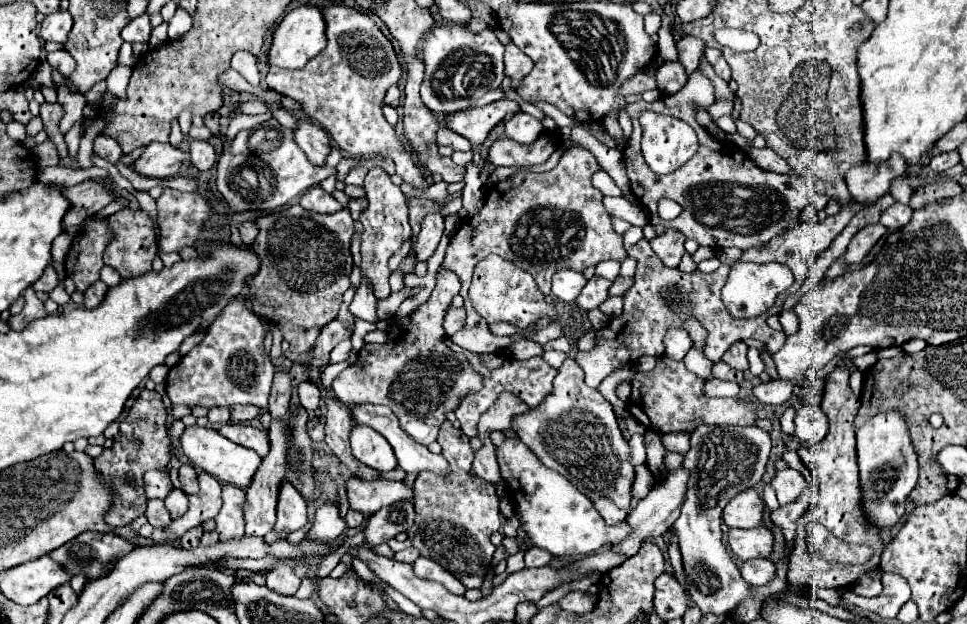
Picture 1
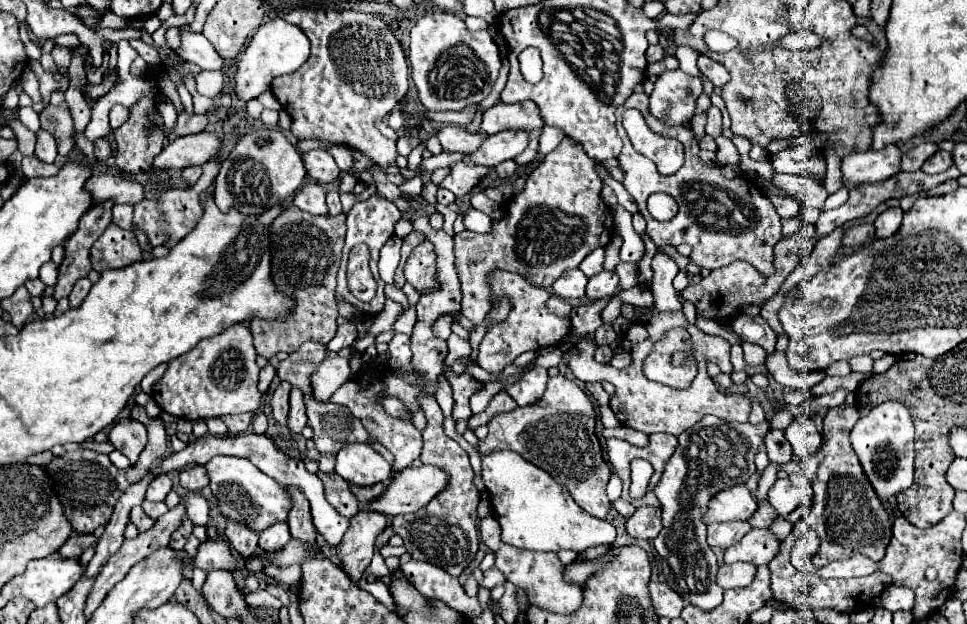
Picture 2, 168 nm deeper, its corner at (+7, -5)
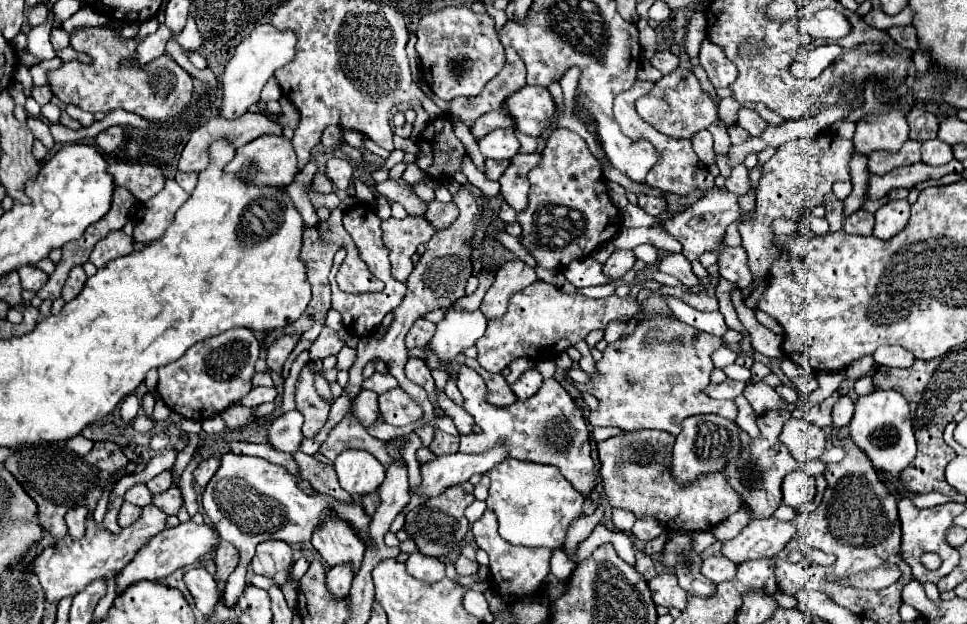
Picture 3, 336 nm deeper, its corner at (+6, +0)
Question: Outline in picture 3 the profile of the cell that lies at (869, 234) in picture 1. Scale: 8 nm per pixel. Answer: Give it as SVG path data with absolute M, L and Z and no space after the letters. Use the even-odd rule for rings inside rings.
M857 210L845 220L845 232L869 236L873 232L873 222L875 222L873 214L869 214L865 210Z

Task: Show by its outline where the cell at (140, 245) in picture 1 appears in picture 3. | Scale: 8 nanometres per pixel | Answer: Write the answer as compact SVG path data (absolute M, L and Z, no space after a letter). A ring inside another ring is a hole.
M123 230L107 234L101 242L97 242L97 246L91 252L91 262L97 268L107 266L107 262L127 256L133 252L133 238L129 238Z

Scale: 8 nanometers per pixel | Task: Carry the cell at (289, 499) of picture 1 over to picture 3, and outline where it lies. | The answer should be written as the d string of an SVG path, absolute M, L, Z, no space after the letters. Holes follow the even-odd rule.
M281 540L261 542L257 546L255 556L251 558L253 572L271 578L277 588L283 588L283 584L289 582L291 566L293 566L291 546Z

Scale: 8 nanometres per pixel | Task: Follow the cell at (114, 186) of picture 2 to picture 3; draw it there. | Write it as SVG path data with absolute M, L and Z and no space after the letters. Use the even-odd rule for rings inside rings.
M117 162L109 166L109 174L115 178L117 186L129 188L133 196L141 202L147 202L165 186L163 172L153 164Z

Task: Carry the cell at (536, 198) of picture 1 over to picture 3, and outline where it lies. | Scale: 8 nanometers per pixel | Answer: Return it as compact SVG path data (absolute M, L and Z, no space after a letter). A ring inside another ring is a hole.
M565 128L551 132L541 162L529 172L529 182L529 206L517 214L523 228L519 240L537 258L541 268L563 270L569 262L605 246L619 232L621 216L607 196L599 160L575 132Z

